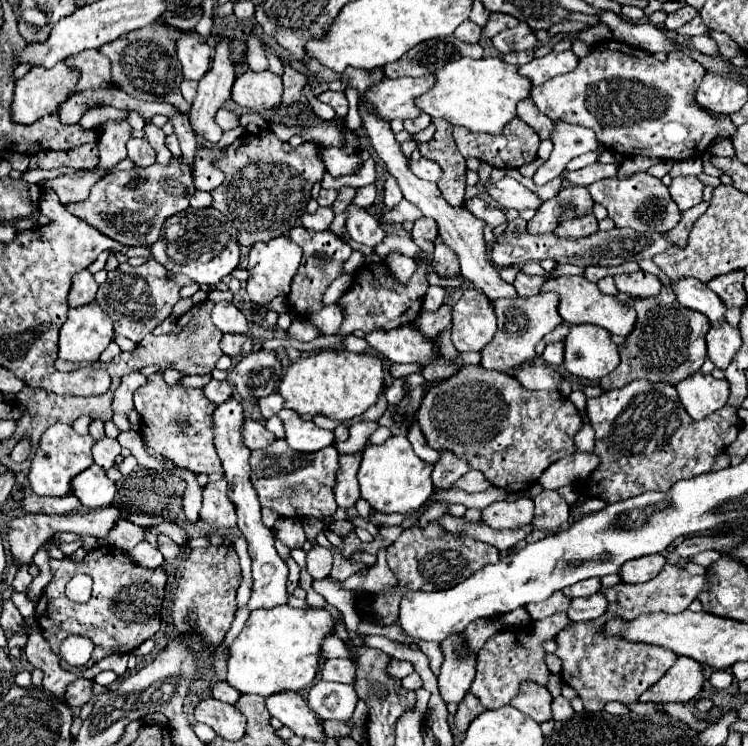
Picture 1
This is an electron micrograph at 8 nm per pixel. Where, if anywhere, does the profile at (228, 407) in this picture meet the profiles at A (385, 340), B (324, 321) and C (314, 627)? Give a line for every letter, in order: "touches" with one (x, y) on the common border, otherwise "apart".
A: apart
B: apart
C: touches (270, 608)

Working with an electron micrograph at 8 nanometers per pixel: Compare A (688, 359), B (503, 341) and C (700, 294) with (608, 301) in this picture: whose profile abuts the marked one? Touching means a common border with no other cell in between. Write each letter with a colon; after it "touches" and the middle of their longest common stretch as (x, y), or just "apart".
A: touches (636, 317)
B: touches (558, 303)
C: apart

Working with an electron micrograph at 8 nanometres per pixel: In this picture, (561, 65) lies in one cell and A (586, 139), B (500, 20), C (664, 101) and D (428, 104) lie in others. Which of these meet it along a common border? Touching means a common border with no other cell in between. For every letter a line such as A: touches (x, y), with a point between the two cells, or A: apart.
A: apart
B: apart
C: touches (558, 75)
D: touches (524, 76)

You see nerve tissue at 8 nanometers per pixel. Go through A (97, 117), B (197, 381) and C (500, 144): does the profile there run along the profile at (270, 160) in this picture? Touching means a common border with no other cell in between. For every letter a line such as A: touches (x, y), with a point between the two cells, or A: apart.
A: apart
B: apart
C: apart

